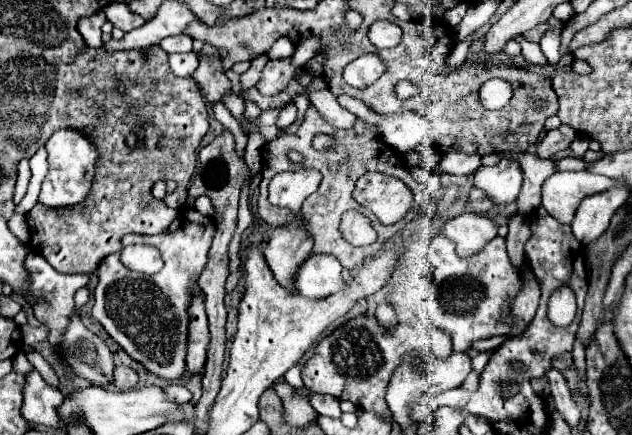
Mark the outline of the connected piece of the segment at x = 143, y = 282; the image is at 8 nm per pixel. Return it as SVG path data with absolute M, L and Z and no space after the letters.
M182 208L178 214L178 226L156 236L126 234L122 244L152 244L160 250L164 266L152 276L130 272L120 266L120 254L110 254L100 262L98 286L94 288L92 316L104 326L104 330L146 370L156 376L176 380L186 368L186 344L188 344L188 304L192 288L200 272L208 262L208 250L214 238L214 218L202 216L192 208Z

